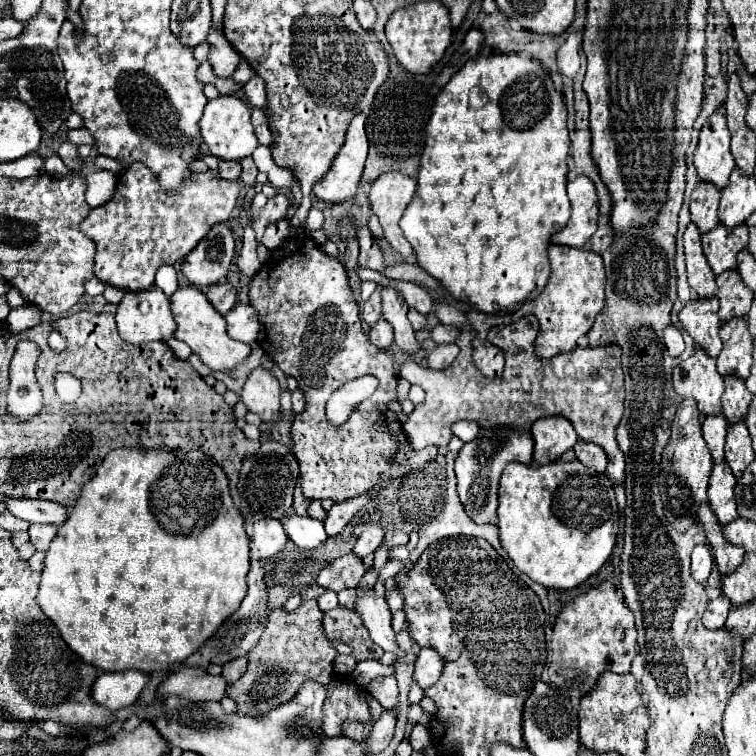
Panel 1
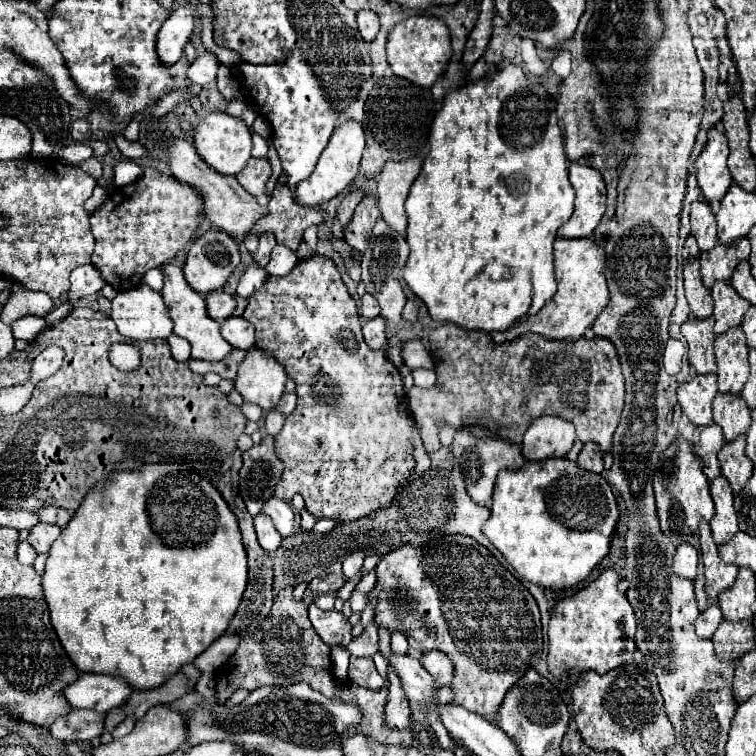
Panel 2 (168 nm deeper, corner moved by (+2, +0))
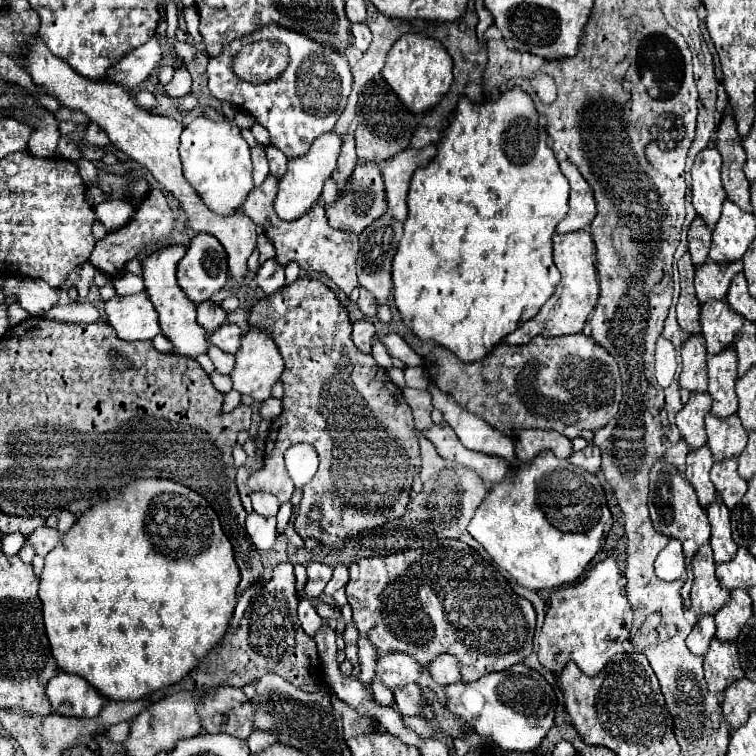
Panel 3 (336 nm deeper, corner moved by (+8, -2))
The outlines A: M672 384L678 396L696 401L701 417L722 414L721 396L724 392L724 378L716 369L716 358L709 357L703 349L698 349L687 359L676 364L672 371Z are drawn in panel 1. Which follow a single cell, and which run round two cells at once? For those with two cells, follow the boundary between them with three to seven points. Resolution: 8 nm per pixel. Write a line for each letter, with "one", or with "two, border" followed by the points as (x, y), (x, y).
A: one

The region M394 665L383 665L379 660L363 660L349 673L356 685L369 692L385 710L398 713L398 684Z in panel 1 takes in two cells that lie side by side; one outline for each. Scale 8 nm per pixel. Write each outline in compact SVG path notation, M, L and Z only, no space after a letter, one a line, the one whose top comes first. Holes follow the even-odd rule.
M363 660L357 663L349 676L364 690L375 677L394 675L395 672L394 665L383 665L379 660Z
M394 675L380 676L372 679L365 688L374 699L377 699L385 710L393 710L398 713L398 684Z

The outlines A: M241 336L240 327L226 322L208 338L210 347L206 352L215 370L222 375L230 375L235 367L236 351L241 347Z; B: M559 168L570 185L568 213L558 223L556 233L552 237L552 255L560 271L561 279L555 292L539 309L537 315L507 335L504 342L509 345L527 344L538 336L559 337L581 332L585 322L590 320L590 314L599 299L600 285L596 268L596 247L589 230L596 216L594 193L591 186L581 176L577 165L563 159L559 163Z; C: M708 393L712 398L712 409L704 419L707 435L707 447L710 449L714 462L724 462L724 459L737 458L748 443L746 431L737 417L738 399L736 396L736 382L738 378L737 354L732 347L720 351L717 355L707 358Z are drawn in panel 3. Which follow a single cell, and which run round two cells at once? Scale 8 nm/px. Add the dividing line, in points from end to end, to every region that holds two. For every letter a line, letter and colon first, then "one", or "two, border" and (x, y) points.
A: two, border (210, 345), (213, 344), (222, 350), (235, 354)
B: two, border (588, 229), (572, 231), (556, 233)
C: two, border (710, 413), (719, 418), (726, 418), (731, 414), (735, 414)

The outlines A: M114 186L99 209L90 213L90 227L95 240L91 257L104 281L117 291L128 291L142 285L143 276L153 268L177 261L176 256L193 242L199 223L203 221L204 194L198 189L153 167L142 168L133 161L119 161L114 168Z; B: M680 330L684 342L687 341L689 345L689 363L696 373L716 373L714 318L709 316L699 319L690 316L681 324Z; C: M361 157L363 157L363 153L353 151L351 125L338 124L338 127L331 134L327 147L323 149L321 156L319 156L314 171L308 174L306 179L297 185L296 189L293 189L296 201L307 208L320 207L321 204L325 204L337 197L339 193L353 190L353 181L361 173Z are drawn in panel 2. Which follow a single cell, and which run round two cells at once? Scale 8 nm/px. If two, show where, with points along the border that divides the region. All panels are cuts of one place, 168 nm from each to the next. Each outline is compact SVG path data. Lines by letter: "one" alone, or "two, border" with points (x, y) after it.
A: two, border (142, 168), (141, 172), (131, 182), (114, 186)
B: one
C: one

